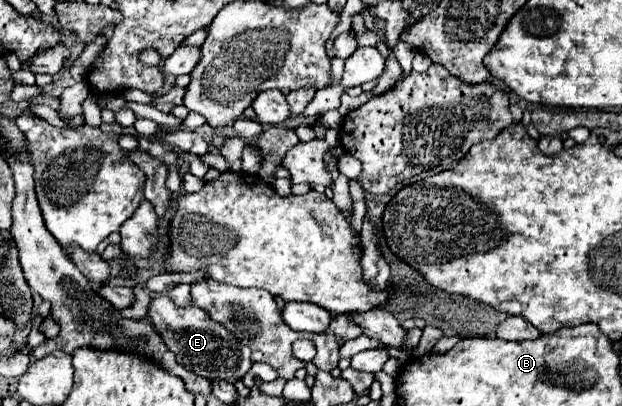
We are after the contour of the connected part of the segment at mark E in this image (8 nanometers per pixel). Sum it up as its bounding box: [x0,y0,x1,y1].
[148,294,250,380]

